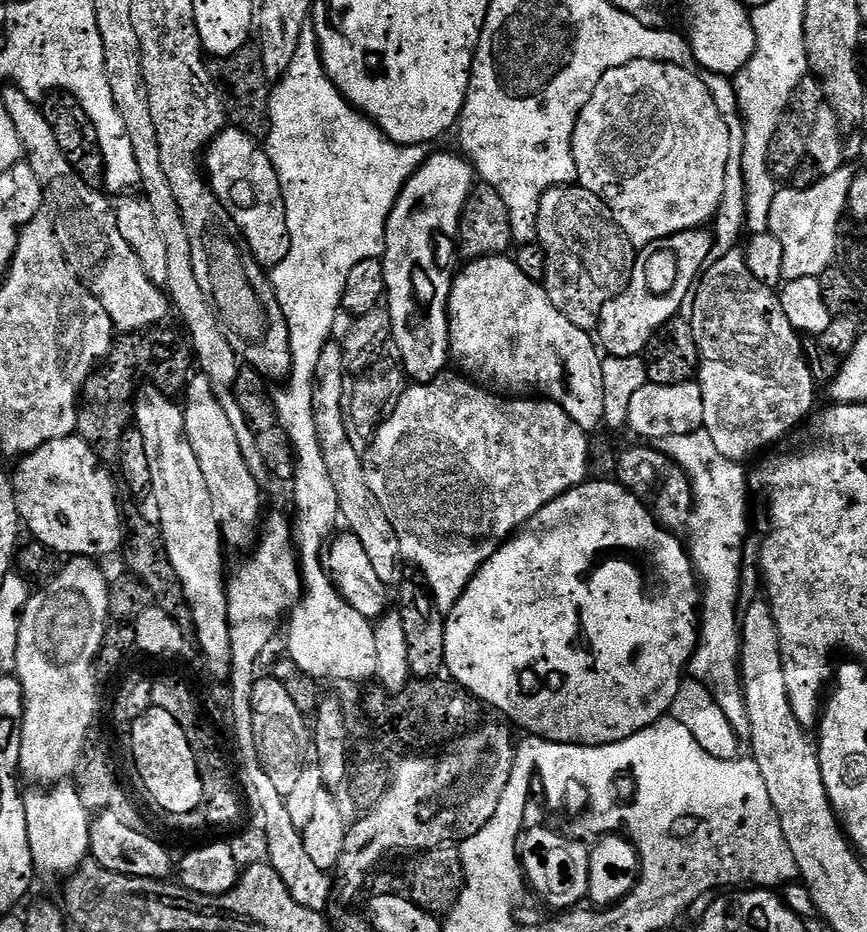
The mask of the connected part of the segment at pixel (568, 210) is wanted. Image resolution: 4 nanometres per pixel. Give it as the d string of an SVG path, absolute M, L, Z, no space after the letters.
M579 186L551 188L540 200L536 240L548 255L548 273L542 283L548 290L550 302L554 302L554 306L558 306L562 315L574 322L574 326L578 326L583 332L595 333L604 308L632 285L638 272L638 250L620 228L620 223L608 208L608 203L590 190Z

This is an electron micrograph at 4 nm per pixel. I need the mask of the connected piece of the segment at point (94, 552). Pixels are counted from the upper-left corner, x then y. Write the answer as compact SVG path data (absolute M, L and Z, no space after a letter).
M79 434L46 442L17 464L14 487L20 519L39 543L64 558L112 556L125 547L126 520L116 501L116 484Z

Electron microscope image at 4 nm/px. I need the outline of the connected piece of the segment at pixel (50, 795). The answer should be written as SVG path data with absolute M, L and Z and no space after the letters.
M61 782L41 792L44 792L41 796L29 795L24 801L32 867L37 873L45 872L48 876L55 872L71 874L89 859L93 817L86 806L82 806L82 798L75 783Z

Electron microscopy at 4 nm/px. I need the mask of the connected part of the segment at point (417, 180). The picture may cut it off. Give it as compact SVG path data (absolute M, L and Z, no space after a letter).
M436 154L430 155L425 159L422 167L408 180L404 185L404 191L400 193L399 199L396 200L396 206L388 219L388 235L386 237L386 251L382 257L384 266L384 284L386 287L386 311L390 319L392 319L392 329L394 330L394 338L398 342L398 350L400 357L404 360L404 371L409 377L413 376L416 384L431 384L437 379L436 376L444 367L447 366L448 360L450 364L450 353L452 351L452 335L450 334L450 326L448 325L450 313L448 311L448 300L452 296L452 285L454 283L454 268L452 272L452 263L456 260L456 248L458 252L458 244L452 239L459 237L462 232L462 221L464 218L464 207L466 202L473 195L474 182L476 183L475 169L471 163L461 155L454 154Z

